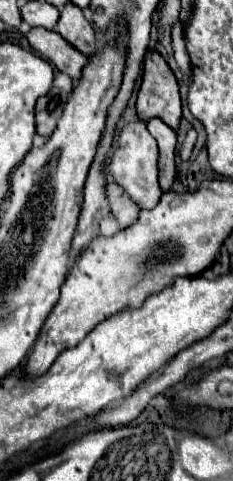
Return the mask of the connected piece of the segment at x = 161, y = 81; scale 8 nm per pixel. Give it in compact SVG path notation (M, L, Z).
M149 50L145 54L145 74L137 92L137 114L143 122L157 116L173 130L179 130L179 84L173 70L157 50Z

